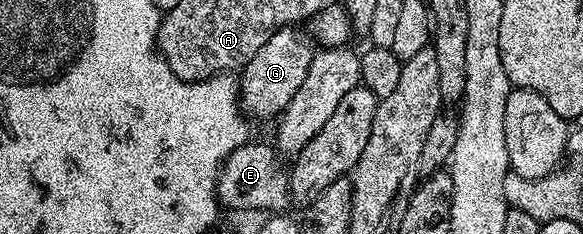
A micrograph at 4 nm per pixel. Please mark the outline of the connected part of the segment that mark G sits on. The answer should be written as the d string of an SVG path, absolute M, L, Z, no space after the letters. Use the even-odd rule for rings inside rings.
M296 26L281 27L247 61L247 65L239 72L239 102L246 116L257 119L276 120L282 111L287 109L291 97L303 85L303 77L307 77L307 69L311 69L311 61L315 54L315 44L304 30ZM305 34L305 35L304 35ZM254 115L254 116L253 116Z

